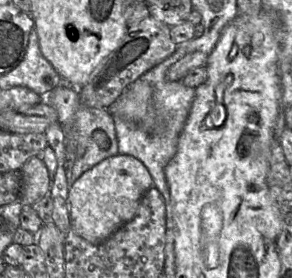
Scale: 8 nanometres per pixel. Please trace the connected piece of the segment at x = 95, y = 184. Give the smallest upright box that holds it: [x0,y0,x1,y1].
[68,154,151,244]

